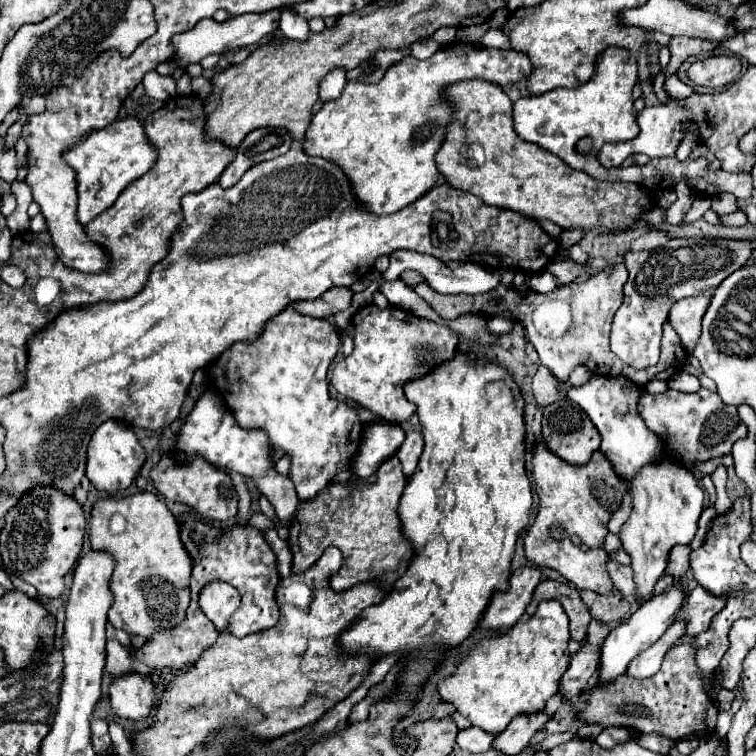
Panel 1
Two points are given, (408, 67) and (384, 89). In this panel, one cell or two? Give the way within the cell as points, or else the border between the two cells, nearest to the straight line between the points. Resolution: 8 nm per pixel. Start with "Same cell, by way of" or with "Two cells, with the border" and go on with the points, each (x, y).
Same cell, by way of (392, 72)

